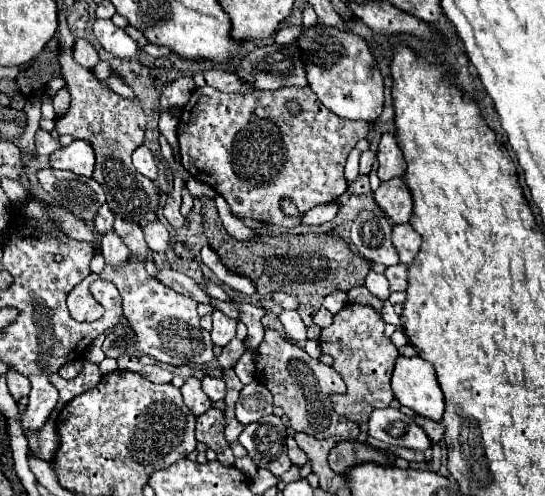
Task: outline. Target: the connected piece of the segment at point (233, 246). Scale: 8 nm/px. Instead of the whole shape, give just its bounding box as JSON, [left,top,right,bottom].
[201,197,371,325]

